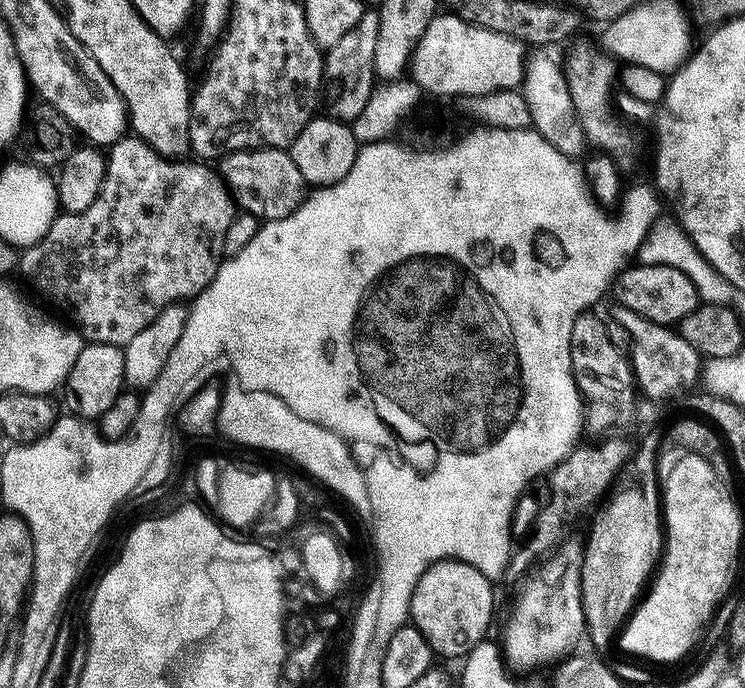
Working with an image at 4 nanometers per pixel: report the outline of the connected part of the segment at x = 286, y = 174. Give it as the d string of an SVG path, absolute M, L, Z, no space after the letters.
M251 148L249 152L231 152L219 161L218 171L232 191L237 205L265 221L281 220L294 214L306 199L302 170L294 166L291 155L283 148Z

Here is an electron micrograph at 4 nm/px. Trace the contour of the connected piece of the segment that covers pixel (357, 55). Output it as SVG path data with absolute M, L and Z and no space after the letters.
M365 10L362 18L358 18L358 26L350 30L339 42L334 42L332 48L327 49L324 56L324 84L326 91L323 93L322 100L328 103L327 115L333 120L343 120L353 122L362 114L366 107L366 102L370 101L372 89L374 87L374 46L378 46L378 26L380 25L380 13L376 10Z

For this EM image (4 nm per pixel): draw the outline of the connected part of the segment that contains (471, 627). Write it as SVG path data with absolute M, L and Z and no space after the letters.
M440 560L437 564L431 564L414 586L414 594L408 607L411 623L423 634L437 657L467 657L474 650L474 646L487 637L484 635L492 624L492 588L493 581L486 579L464 560Z

